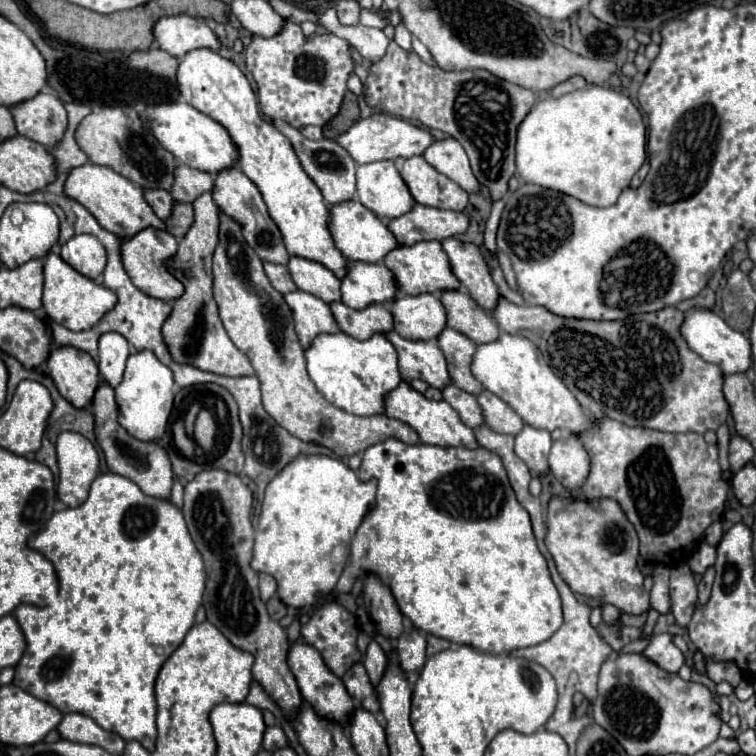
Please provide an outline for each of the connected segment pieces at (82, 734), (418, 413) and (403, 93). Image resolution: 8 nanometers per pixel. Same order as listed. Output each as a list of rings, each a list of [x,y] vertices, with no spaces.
[[[82,713],[64,715],[62,723],[58,725],[58,731],[60,731],[62,739],[76,741],[76,743],[98,745],[112,755],[122,755],[124,745],[126,745],[126,741],[120,735],[102,729],[92,717],[82,715]]]
[[[402,379],[396,389],[388,391],[388,393],[384,395],[384,409],[386,409],[386,415],[388,415],[388,417],[408,423],[408,425],[420,435],[420,441],[422,441],[422,443],[440,445],[440,447],[452,447],[452,445],[462,445],[462,447],[468,447],[468,449],[478,447],[472,429],[466,427],[466,425],[460,421],[458,413],[456,413],[446,401],[430,401],[430,399],[426,399],[426,397],[424,397],[422,393],[418,393],[418,391],[410,385],[410,381],[406,381],[406,379]]]
[[[390,41],[382,61],[370,65],[362,93],[372,109],[400,119],[422,121],[426,127],[454,137],[464,147],[478,183],[490,191],[490,199],[508,197],[508,181],[516,173],[516,131],[536,103],[534,91],[498,79],[484,69],[444,71],[438,65],[424,63],[414,51],[406,51]]]

